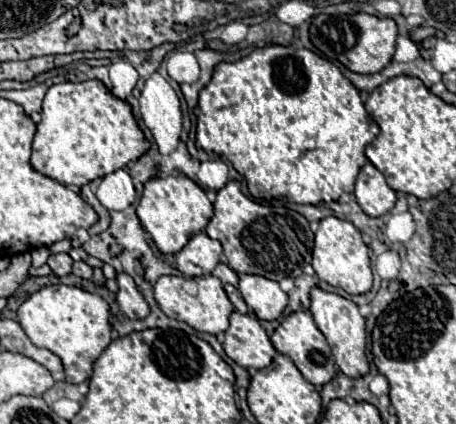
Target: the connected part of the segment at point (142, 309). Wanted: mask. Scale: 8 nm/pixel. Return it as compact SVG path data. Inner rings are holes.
M117 274L117 286L119 286L117 302L123 314L131 320L145 318L149 314L149 306L141 292L137 290L137 286L133 286L133 278L129 278L129 274Z

